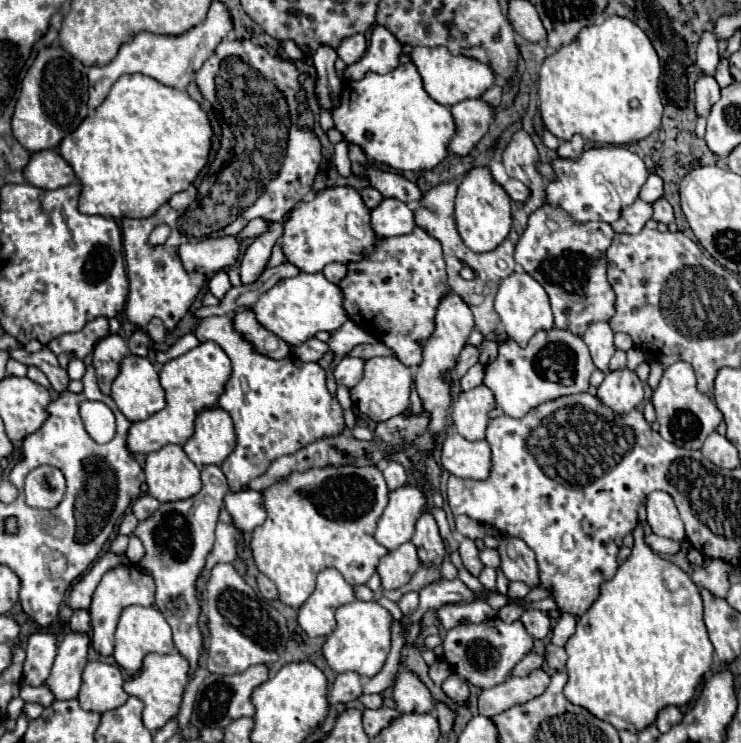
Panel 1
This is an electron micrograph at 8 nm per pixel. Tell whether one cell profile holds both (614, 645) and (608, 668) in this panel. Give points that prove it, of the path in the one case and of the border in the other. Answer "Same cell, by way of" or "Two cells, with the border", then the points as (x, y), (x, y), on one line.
Same cell, by way of (612, 656)

